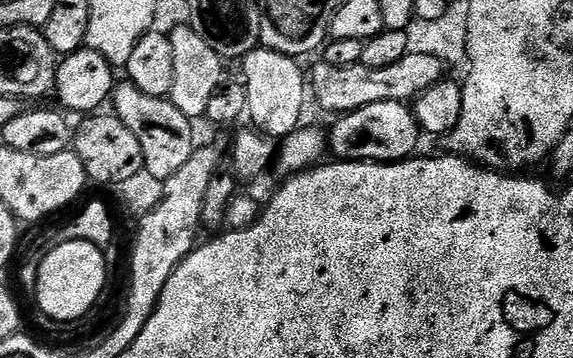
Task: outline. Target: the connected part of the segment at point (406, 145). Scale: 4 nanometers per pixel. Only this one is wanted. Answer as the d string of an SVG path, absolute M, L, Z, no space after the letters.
M403 102L366 104L366 108L339 115L335 122L332 134L330 130L330 150L345 162L403 162L419 151L422 131L413 107Z

